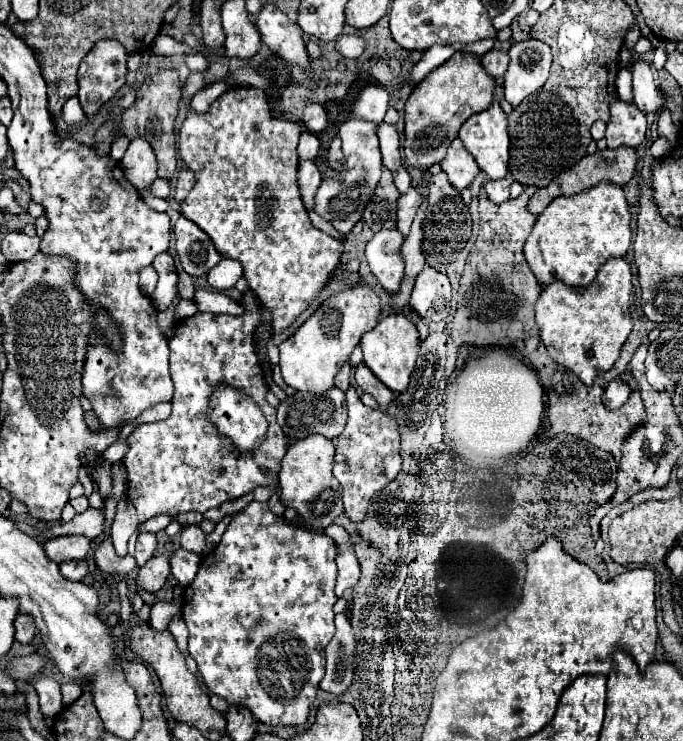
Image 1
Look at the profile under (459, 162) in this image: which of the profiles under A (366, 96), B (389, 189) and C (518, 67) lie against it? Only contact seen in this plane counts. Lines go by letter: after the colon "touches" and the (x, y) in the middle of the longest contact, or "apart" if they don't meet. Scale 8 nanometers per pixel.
A: apart
B: apart
C: apart

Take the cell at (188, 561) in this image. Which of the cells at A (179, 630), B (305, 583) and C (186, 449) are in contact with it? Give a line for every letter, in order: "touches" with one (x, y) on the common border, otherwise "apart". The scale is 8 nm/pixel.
A: apart
B: touches (196, 572)
C: apart

